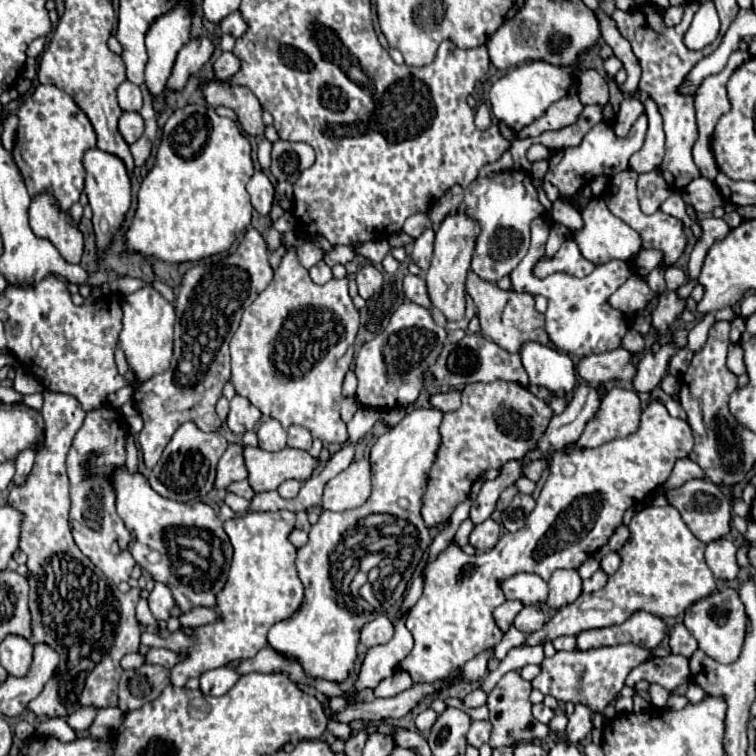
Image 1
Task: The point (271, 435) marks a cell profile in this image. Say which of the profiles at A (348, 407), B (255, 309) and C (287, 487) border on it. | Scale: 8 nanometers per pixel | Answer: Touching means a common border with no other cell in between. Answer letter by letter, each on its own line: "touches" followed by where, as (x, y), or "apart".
A: apart
B: touches (276, 420)
C: apart

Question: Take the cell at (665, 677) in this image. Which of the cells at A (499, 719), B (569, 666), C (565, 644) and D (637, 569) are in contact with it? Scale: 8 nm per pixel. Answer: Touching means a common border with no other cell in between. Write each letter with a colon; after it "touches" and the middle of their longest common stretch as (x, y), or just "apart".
A: apart
B: touches (634, 667)
C: apart
D: apart

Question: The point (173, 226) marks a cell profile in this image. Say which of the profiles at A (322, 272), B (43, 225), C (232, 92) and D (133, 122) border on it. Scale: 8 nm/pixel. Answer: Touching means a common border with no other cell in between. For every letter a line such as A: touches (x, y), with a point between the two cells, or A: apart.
A: apart
B: apart
C: touches (243, 130)
D: apart

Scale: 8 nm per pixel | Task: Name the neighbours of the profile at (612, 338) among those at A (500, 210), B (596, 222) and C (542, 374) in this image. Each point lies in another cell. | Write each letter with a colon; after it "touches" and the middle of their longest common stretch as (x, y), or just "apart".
A: touches (529, 242)
B: touches (611, 260)
C: touches (560, 350)

